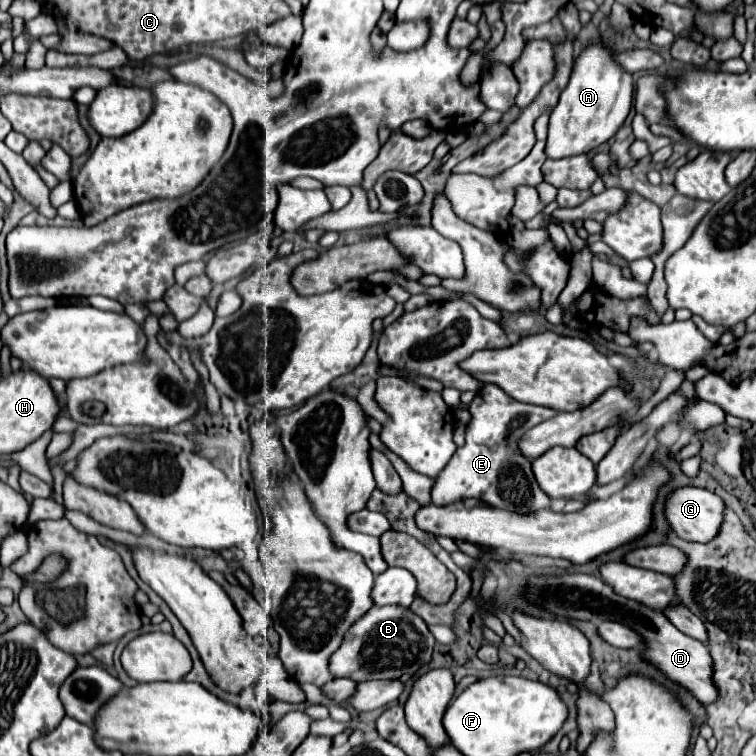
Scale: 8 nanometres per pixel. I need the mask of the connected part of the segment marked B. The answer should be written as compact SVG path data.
M374 606L346 634L342 646L330 658L330 672L336 678L352 678L356 682L376 678L414 676L432 660L434 636L428 624L404 606Z

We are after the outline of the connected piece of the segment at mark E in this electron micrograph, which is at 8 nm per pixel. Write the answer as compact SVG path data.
M486 384L476 392L468 410L472 420L466 426L466 444L454 452L446 468L438 474L432 490L432 502L446 506L458 500L478 498L492 508L514 510L522 514L550 508L550 498L538 486L532 474L532 462L522 456L518 442L526 430L554 418L556 410L512 400L502 392L502 388L492 384Z

